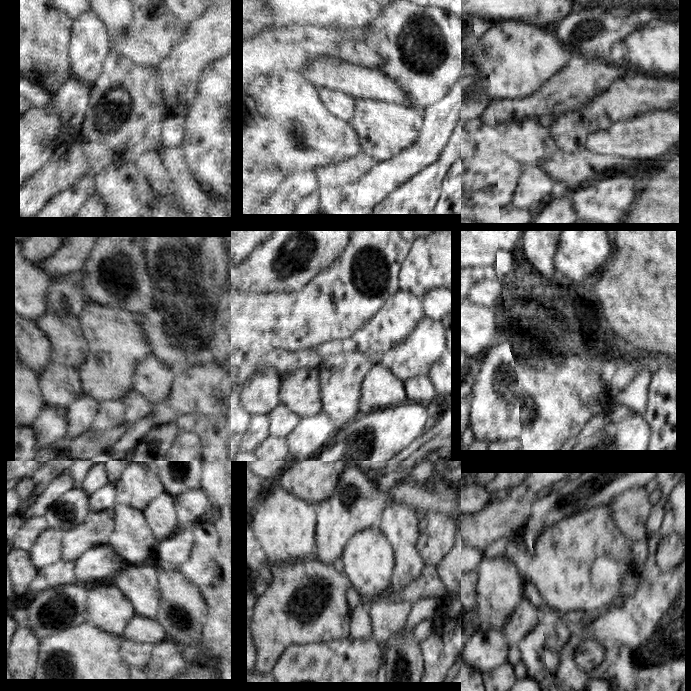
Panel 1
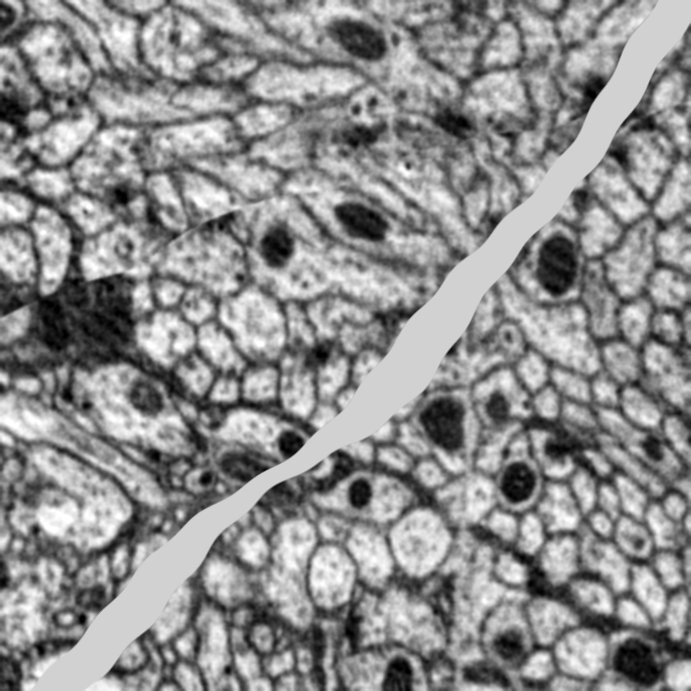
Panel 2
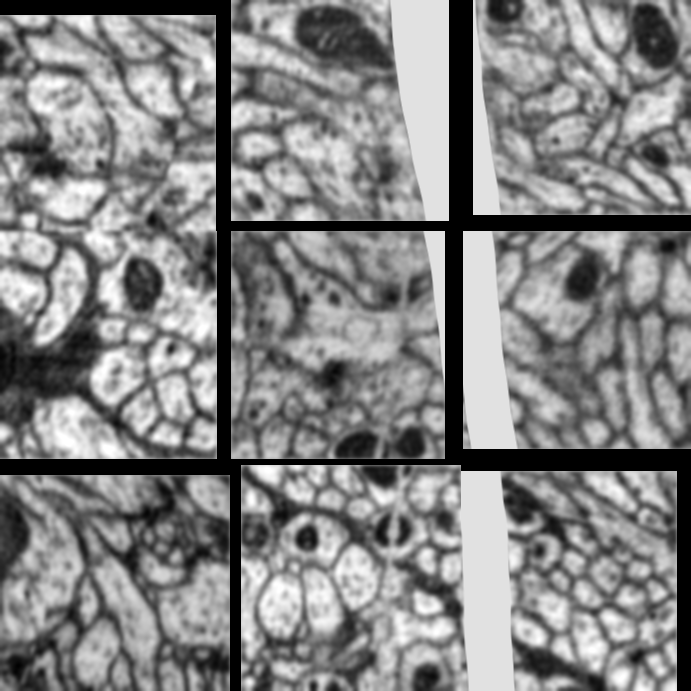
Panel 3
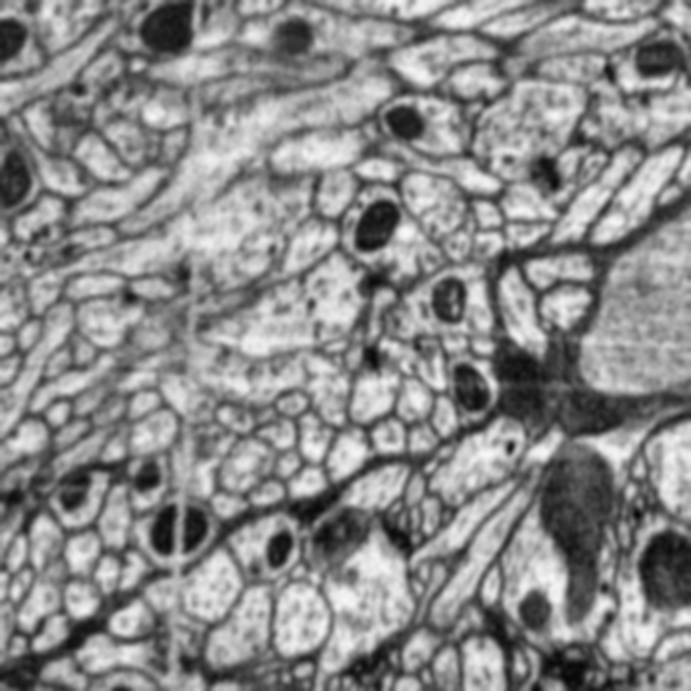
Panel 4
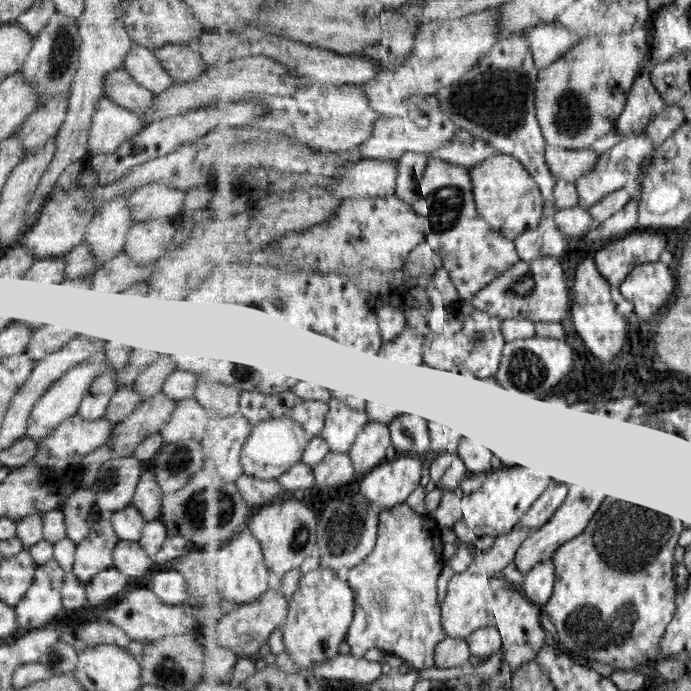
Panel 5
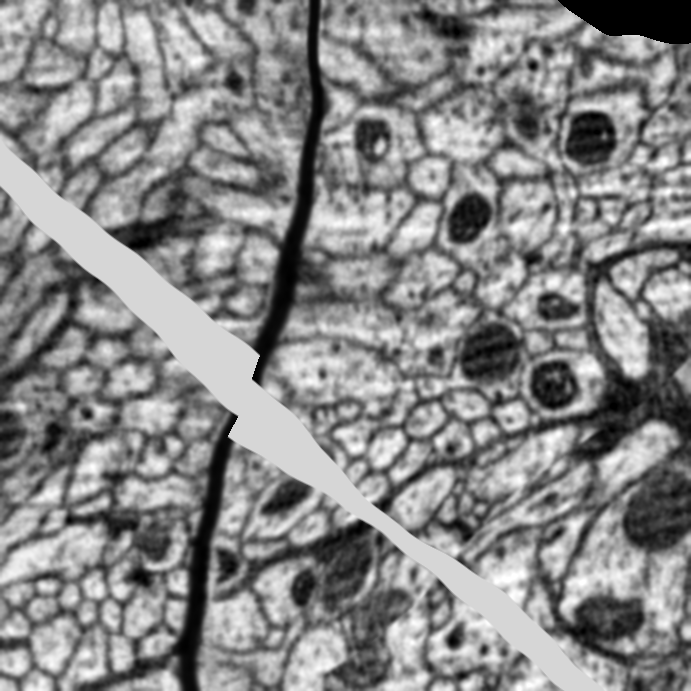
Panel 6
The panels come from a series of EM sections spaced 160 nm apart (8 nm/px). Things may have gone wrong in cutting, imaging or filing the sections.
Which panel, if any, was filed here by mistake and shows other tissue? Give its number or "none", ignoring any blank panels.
none

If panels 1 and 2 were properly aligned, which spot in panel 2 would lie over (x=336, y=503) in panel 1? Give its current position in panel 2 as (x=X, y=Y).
(x=358, y=513)

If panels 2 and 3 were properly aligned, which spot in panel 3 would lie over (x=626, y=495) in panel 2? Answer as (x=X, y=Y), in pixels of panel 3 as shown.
(x=589, y=555)

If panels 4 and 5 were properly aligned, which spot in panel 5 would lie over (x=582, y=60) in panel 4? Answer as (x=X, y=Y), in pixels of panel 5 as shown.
(x=621, y=12)

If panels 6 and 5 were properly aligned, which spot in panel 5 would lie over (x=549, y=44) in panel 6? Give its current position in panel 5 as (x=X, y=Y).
(x=526, y=24)

